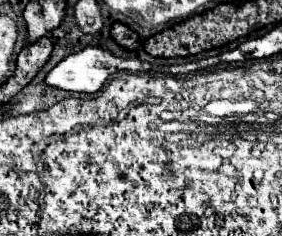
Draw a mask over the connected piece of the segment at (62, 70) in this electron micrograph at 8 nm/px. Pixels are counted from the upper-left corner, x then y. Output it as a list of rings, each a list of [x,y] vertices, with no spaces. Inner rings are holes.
[[[84,47],[78,53],[72,53],[68,57],[64,57],[48,75],[46,75],[46,83],[58,89],[66,89],[66,91],[76,91],[76,93],[96,93],[104,81],[110,77],[110,73],[116,71],[130,71],[130,73],[142,73],[142,71],[152,71],[152,65],[148,61],[142,61],[138,57],[118,57],[108,49],[102,47]]]

